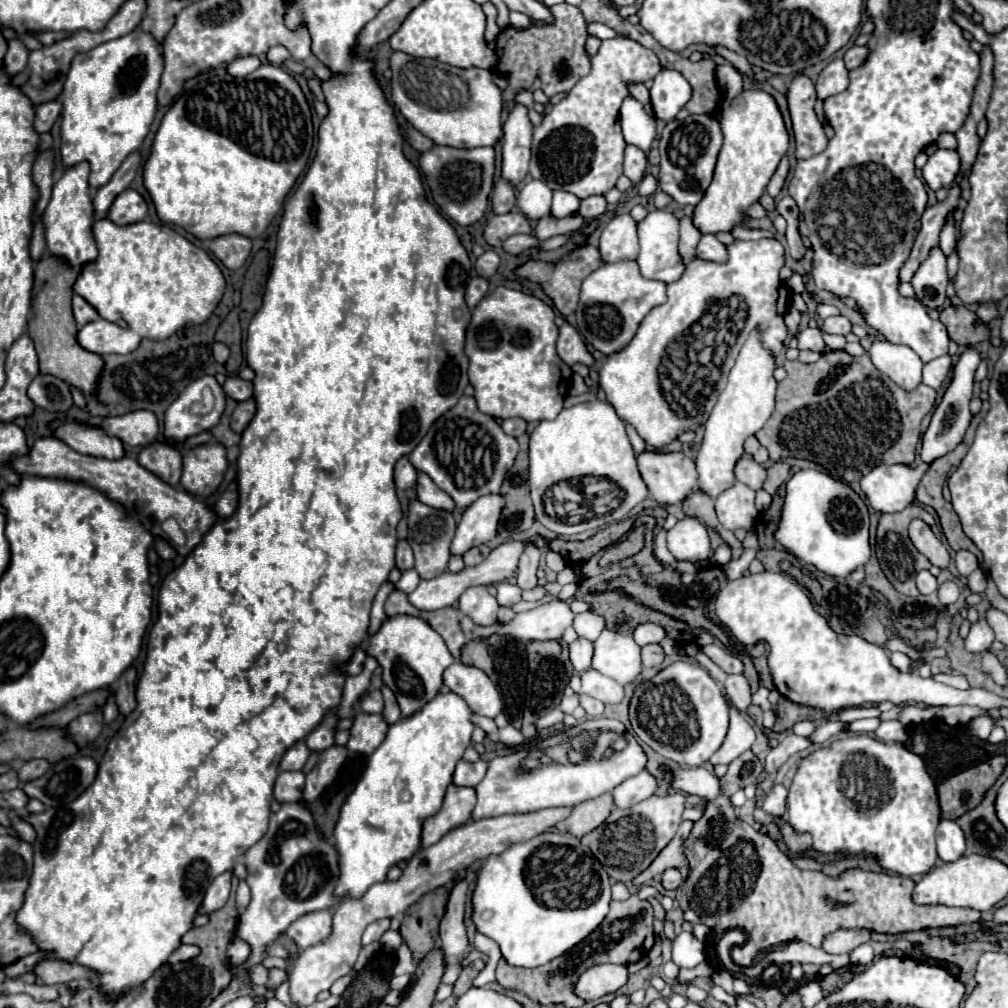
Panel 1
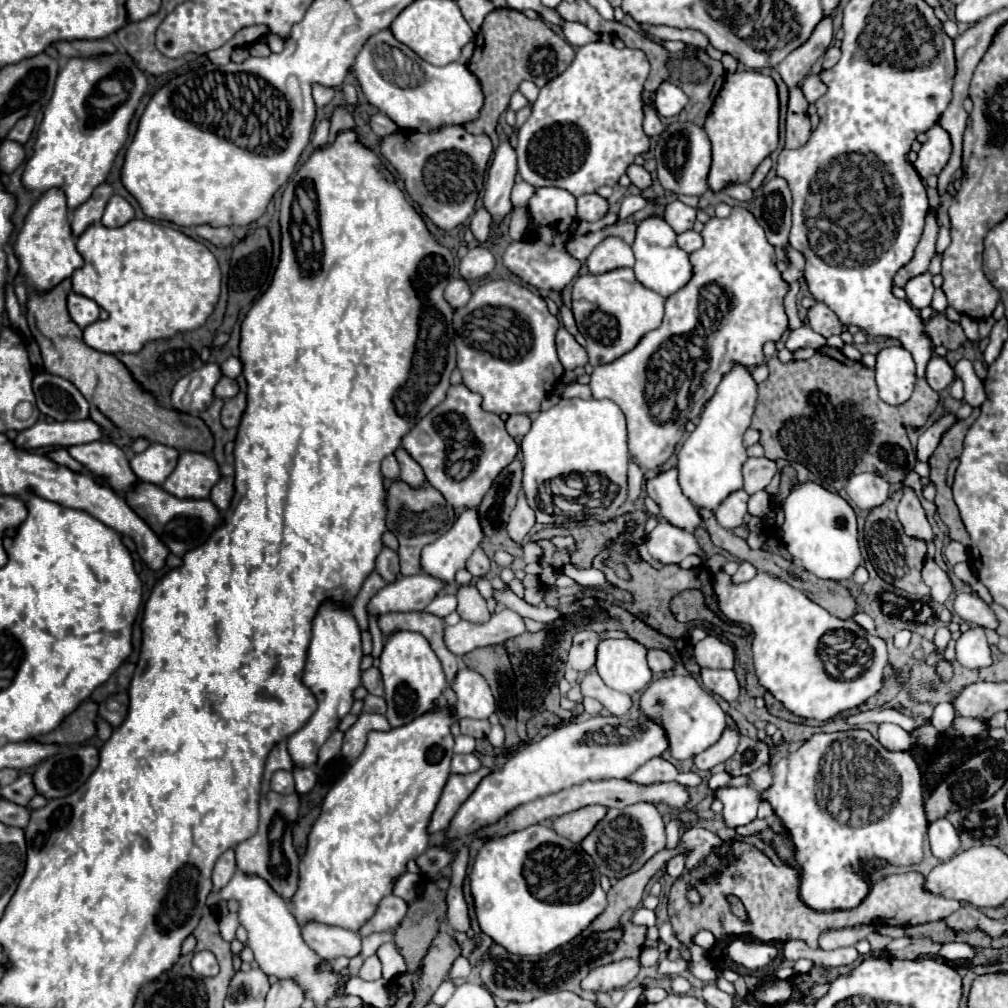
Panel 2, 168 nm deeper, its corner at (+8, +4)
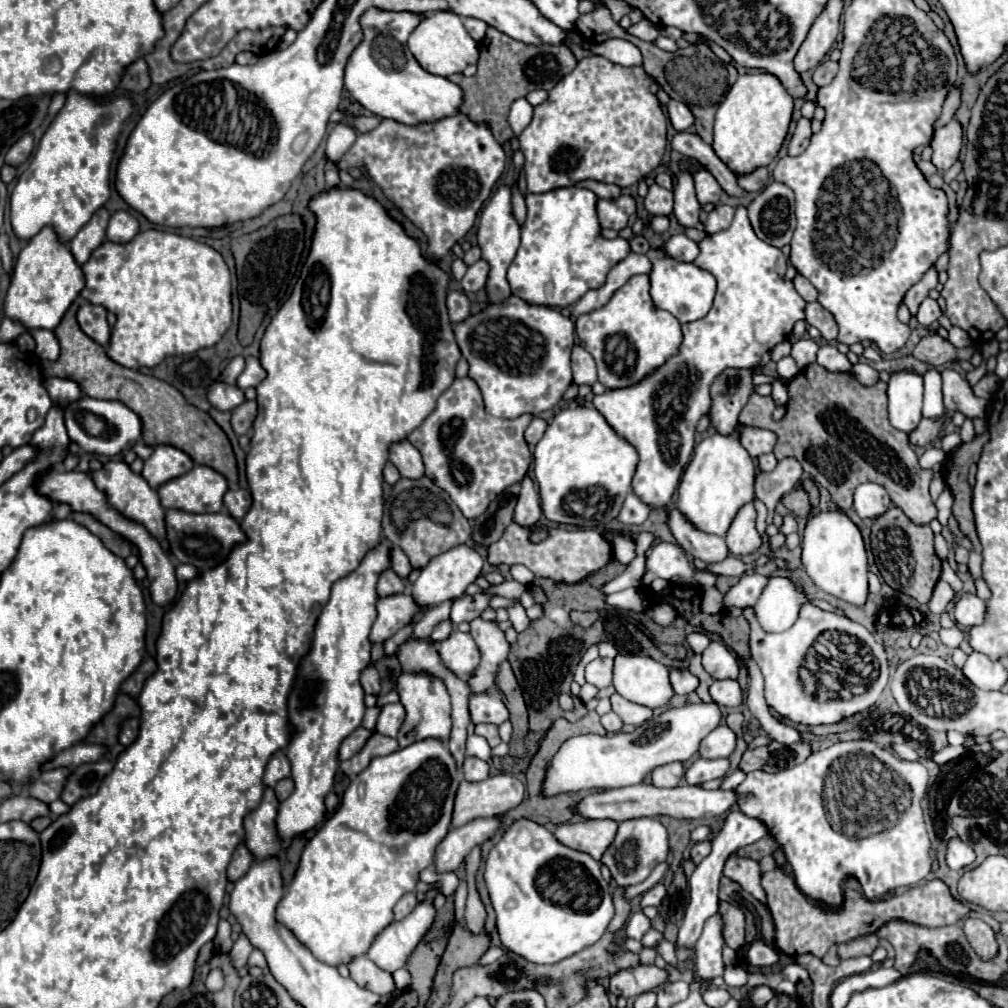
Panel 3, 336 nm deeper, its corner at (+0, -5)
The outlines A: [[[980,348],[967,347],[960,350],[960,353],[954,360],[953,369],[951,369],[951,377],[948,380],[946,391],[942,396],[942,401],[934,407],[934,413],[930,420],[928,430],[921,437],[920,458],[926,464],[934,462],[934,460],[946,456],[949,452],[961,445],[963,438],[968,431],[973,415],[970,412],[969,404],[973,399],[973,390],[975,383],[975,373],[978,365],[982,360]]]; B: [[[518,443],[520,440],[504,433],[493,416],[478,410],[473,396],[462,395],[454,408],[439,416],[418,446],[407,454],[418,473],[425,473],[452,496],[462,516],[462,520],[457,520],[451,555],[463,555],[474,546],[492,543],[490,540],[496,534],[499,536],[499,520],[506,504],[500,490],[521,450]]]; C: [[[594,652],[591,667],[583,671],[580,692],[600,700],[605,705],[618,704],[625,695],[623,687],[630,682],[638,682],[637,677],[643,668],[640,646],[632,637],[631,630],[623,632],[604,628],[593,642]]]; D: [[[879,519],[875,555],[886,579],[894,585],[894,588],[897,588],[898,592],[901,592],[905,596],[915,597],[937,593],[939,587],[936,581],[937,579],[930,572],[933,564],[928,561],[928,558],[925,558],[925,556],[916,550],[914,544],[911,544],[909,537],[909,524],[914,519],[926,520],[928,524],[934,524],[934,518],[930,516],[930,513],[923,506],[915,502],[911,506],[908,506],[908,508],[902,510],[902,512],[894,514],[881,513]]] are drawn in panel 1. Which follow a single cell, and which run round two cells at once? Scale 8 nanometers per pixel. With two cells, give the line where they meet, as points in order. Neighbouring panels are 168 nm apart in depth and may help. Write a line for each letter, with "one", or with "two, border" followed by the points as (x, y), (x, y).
A: one
B: two, border (499, 493), (482, 495), (460, 512)
C: two, border (591, 667), (613, 678), (623, 686)
D: two, border (929, 571), (922, 569), (915, 576), (914, 581), (919, 594)

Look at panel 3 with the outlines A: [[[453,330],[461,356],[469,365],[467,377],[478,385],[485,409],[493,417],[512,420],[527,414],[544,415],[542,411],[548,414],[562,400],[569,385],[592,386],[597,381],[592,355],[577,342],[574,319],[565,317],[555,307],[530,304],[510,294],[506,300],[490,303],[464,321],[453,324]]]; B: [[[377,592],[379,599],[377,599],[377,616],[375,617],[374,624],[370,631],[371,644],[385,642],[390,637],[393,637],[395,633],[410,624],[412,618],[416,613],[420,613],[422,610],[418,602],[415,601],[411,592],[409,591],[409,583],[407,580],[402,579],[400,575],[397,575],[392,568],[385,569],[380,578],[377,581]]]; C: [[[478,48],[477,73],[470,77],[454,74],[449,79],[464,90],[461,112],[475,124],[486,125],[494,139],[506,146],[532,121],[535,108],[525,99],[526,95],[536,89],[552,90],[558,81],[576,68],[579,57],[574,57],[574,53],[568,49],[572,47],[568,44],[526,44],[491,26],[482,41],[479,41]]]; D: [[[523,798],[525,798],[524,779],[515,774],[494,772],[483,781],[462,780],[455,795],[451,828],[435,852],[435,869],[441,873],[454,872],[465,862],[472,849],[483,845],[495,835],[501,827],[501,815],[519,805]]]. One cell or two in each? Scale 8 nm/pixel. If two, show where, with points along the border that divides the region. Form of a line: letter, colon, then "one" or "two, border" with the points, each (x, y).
A: two, border (577, 342), (570, 351), (570, 370), (573, 382)
B: two, border (408, 590), (393, 594), (379, 598)
C: two, border (524, 98), (518, 98), (508, 111), (507, 121), (515, 134)
D: two, border (500, 815), (477, 816), (460, 826), (451, 828)

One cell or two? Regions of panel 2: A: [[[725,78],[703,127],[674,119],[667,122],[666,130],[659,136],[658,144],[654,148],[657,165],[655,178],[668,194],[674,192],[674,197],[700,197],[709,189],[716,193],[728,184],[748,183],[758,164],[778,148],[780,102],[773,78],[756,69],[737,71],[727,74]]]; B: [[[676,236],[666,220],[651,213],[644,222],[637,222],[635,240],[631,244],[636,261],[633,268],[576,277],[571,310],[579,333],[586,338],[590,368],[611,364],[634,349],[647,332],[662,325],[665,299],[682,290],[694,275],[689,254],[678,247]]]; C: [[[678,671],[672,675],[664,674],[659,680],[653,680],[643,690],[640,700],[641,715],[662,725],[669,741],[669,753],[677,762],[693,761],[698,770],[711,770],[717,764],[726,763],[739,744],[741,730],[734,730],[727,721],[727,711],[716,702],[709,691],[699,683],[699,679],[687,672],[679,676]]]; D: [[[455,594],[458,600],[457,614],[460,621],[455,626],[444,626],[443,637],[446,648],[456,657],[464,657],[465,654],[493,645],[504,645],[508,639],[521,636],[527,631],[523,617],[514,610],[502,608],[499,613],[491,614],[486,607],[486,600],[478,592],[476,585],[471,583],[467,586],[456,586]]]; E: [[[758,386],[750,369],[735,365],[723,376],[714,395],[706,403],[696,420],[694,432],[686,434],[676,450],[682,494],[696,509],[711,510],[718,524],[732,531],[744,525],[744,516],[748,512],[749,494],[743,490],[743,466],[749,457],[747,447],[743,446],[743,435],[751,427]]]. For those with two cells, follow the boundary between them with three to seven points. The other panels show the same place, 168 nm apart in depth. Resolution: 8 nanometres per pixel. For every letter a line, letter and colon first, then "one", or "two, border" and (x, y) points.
A: two, border (703, 126), (710, 145), (710, 168), (707, 176), (709, 188)
B: two, border (633, 268), (634, 276), (640, 283), (665, 298)
C: two, border (728, 724), (719, 738), (712, 745), (700, 751), (692, 760)
D: two, border (491, 614), (489, 619), (483, 623), (473, 623), (466, 619), (460, 619)
E: two, border (742, 489), (732, 491), (714, 509), (713, 513)

